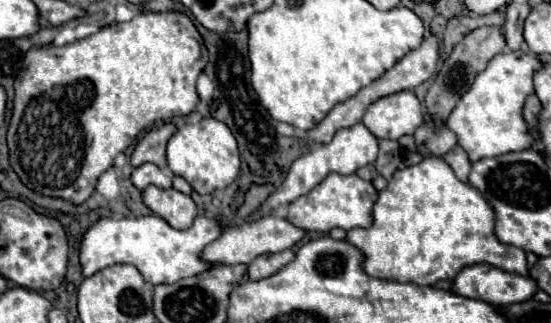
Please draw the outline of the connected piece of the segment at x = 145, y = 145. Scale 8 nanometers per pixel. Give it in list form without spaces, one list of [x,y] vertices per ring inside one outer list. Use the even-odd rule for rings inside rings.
[[[165,122],[153,130],[149,130],[135,146],[133,154],[131,154],[131,164],[133,166],[141,166],[145,162],[153,162],[157,164],[161,170],[167,166],[167,158],[165,158],[165,146],[167,140],[171,138],[171,134],[175,132],[175,124],[173,122]]]

